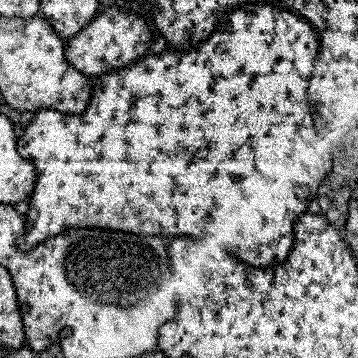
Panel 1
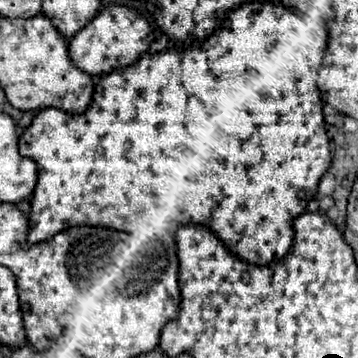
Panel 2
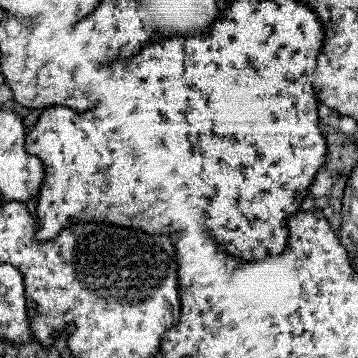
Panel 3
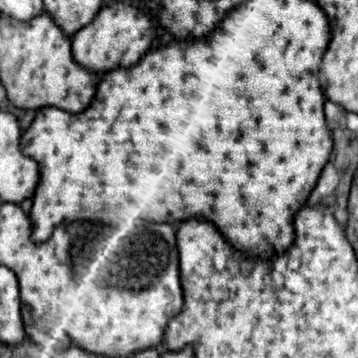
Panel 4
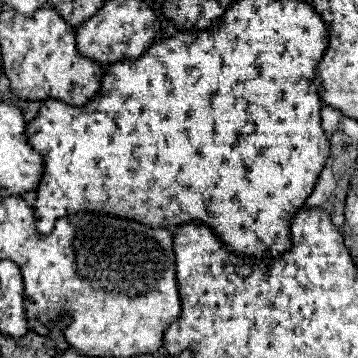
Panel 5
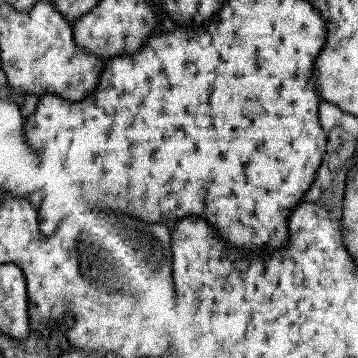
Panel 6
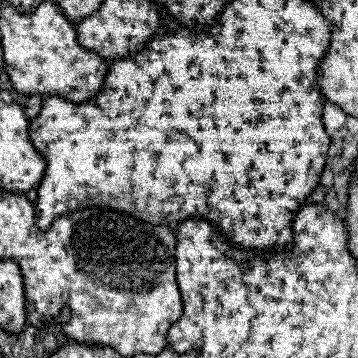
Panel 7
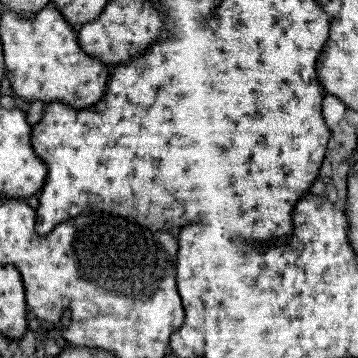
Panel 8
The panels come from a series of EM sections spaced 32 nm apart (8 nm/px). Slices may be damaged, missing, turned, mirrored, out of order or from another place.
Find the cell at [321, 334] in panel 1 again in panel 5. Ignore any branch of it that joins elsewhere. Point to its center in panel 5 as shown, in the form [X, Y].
[298, 319]

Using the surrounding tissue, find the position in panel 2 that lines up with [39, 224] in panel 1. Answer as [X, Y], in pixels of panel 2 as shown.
[40, 225]

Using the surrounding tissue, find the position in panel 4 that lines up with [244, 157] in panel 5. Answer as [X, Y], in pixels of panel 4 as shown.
[248, 151]

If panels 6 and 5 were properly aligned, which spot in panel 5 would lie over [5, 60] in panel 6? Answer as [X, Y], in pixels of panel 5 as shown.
[8, 63]

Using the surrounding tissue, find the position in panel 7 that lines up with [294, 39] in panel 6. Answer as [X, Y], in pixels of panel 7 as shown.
[297, 42]

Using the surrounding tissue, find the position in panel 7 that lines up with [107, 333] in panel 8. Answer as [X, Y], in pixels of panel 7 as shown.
[106, 326]

